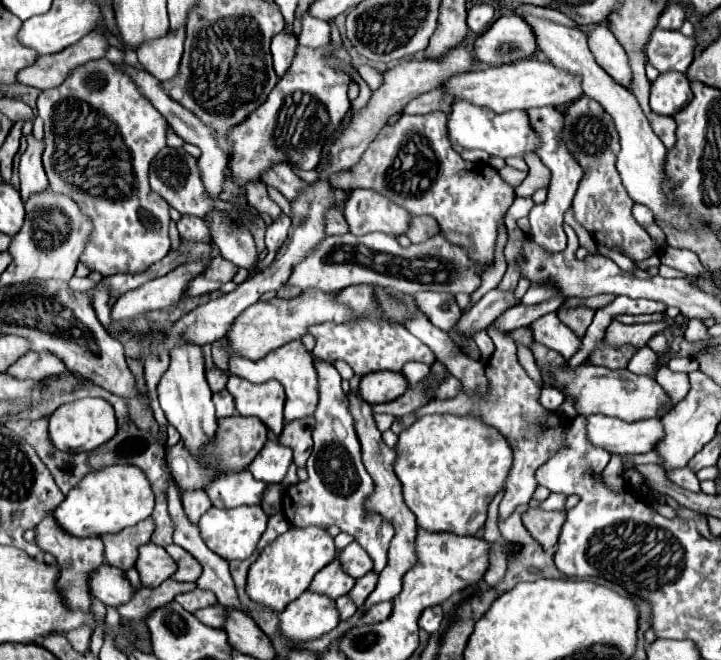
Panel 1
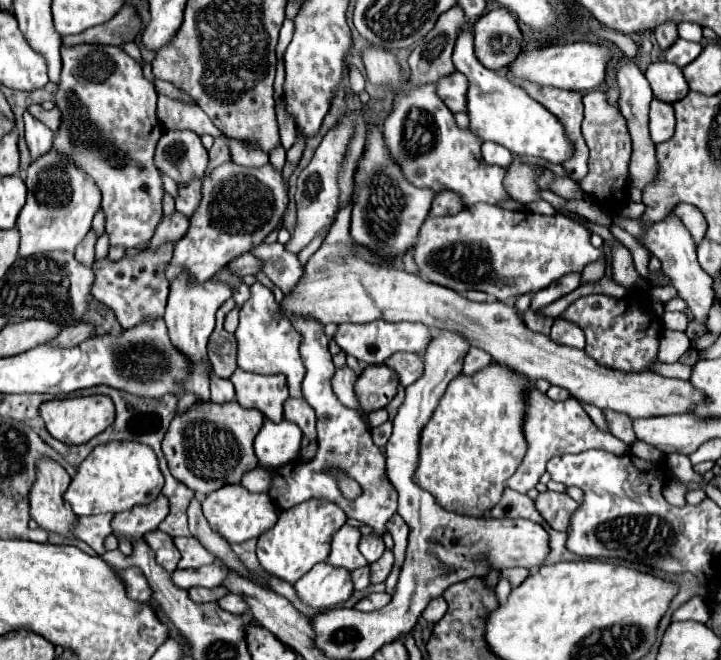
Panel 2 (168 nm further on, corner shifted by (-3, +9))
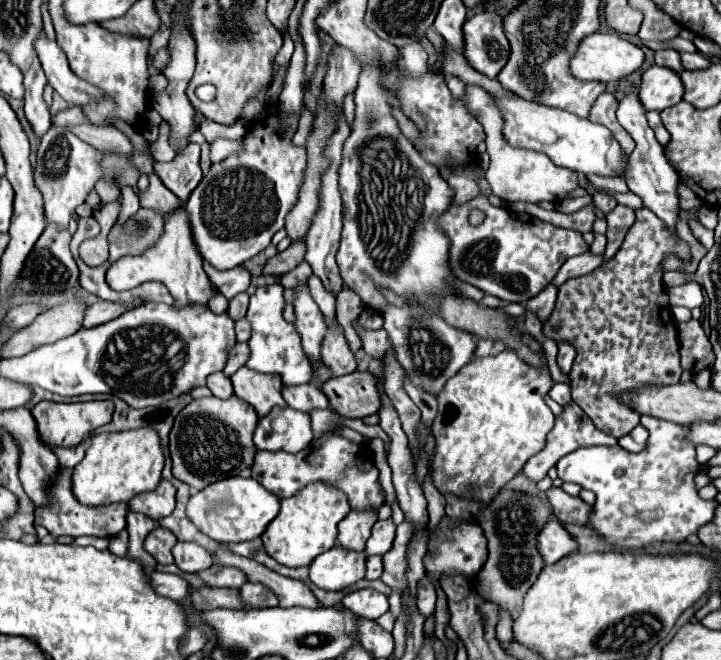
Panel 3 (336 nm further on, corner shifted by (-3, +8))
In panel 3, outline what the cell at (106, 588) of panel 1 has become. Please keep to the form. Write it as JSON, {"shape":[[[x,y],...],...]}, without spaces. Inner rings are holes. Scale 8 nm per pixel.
{"shape":[[[151,572],[149,584],[159,596],[167,596],[171,600],[181,600],[187,596],[189,584],[177,576],[177,574],[165,574],[165,572]]]}

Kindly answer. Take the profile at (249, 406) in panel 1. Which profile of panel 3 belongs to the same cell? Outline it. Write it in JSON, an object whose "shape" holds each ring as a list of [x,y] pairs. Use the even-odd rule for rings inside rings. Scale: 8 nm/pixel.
{"shape":[[[243,366],[231,376],[231,382],[233,382],[235,394],[245,402],[249,402],[261,418],[267,416],[275,406],[285,408],[281,398],[283,384],[281,384],[281,378],[275,374],[261,374]]]}

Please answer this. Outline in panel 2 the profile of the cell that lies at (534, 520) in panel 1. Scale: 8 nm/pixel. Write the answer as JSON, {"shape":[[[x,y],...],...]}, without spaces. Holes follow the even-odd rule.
{"shape":[[[553,491],[539,493],[539,497],[535,499],[535,505],[537,505],[537,511],[545,517],[545,521],[557,531],[569,529],[569,519],[573,511],[579,507],[579,503],[573,501],[567,493],[553,493]]]}

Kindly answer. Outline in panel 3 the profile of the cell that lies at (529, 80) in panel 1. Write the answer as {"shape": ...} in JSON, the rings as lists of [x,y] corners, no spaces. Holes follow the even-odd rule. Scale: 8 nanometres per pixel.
{"shape":[[[595,32],[587,38],[581,40],[575,56],[571,58],[569,62],[569,70],[571,74],[577,78],[577,80],[591,80],[591,82],[615,82],[623,76],[629,76],[631,72],[635,72],[645,60],[645,54],[639,46],[631,44],[629,40],[621,38],[619,34],[615,32],[607,32],[607,34],[601,34],[601,32]]]}

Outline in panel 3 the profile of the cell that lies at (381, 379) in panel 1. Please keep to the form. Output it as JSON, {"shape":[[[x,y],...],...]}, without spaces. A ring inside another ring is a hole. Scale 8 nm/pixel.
{"shape":[[[355,370],[351,376],[339,376],[323,382],[321,390],[329,398],[331,408],[345,418],[365,418],[371,414],[377,414],[381,408],[381,394],[379,394],[379,380],[369,372]]]}

